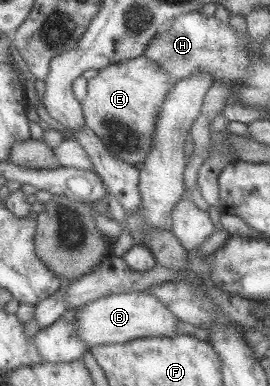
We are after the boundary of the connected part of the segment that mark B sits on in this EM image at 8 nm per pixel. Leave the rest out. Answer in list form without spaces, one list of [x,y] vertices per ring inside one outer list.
[[[133,291],[121,294],[112,294],[88,302],[77,313],[79,320],[78,338],[86,343],[88,351],[100,345],[115,345],[132,342],[139,338],[177,336],[181,331],[179,316],[175,316],[165,302],[147,291]]]

